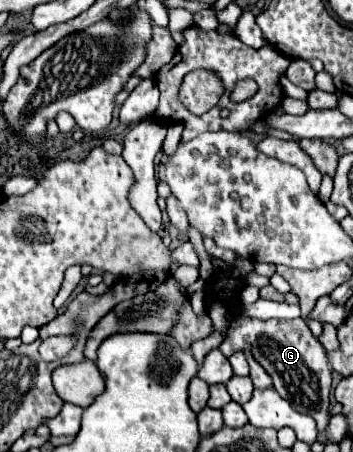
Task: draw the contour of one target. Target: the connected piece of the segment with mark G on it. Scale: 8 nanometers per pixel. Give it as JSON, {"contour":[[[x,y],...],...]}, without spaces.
{"contour":[[[239,317],[231,323],[225,341],[219,347],[229,358],[236,351],[249,351],[257,363],[273,379],[277,393],[287,399],[297,411],[311,415],[317,421],[319,433],[327,431],[329,425],[329,391],[331,391],[331,369],[325,357],[325,349],[319,339],[311,333],[307,319],[297,317],[291,321],[259,321],[251,317]]]}

